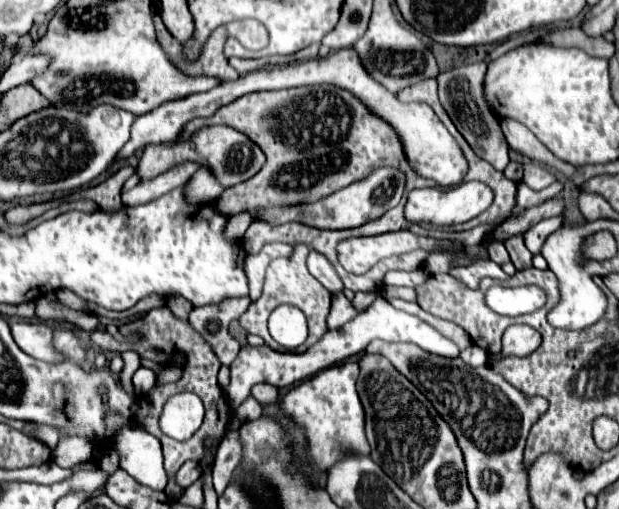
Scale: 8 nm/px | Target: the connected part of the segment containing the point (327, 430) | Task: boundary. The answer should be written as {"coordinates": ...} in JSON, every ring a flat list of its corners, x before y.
{"coordinates":[[345,361,341,365,333,365,323,369,313,379,303,385,291,389,283,397,283,411,303,427,309,441,309,455,317,471,327,471,341,453,369,453,369,443,365,439,365,415,355,391,355,383,359,377,359,363]]}

